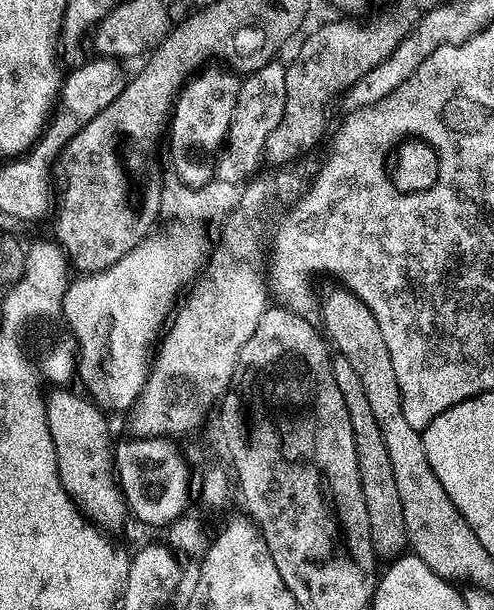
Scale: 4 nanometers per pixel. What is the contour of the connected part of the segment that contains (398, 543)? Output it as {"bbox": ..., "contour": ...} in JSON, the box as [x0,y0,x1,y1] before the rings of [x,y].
{"bbox":[331,355,408,559],"contour":[[[335,355],[331,358],[333,379],[345,399],[345,411],[349,411],[349,423],[353,423],[353,443],[357,443],[357,467],[361,471],[361,491],[365,491],[365,511],[369,511],[369,531],[373,547],[380,558],[394,559],[408,548],[405,531],[405,511],[401,511],[401,495],[397,495],[397,483],[393,479],[393,466],[385,439],[381,439],[381,427],[369,408],[365,387],[361,387],[361,375],[353,371],[349,359]]]}

